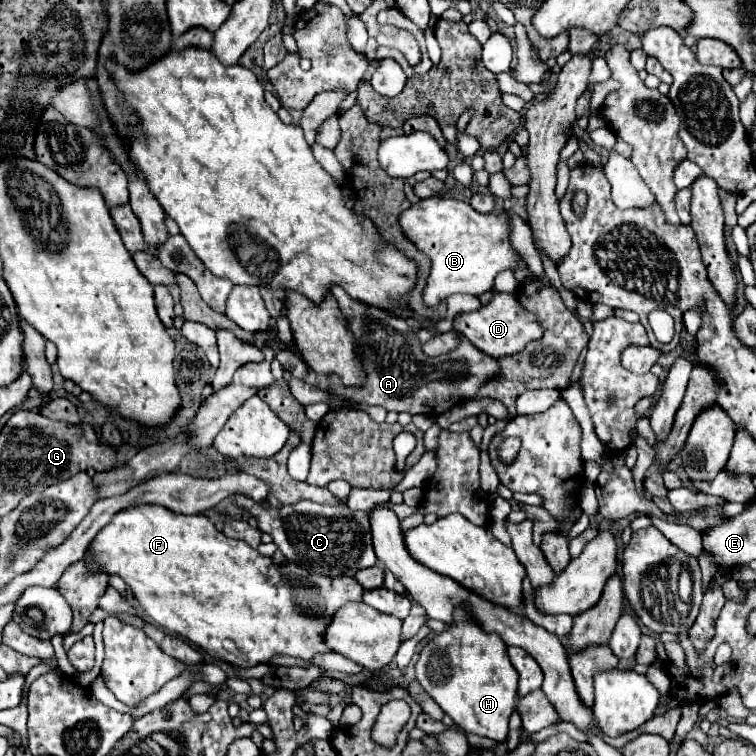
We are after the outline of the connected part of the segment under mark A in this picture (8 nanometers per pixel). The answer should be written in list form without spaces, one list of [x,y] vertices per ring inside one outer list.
[[[333,287],[333,295],[339,303],[339,309],[343,311],[349,329],[355,333],[357,345],[361,347],[361,359],[367,371],[367,381],[363,387],[347,389],[341,385],[341,379],[337,375],[329,375],[329,387],[337,391],[339,395],[365,403],[365,405],[381,405],[385,411],[407,411],[411,415],[443,415],[451,407],[463,401],[475,399],[477,391],[485,381],[499,377],[501,369],[497,359],[481,353],[469,339],[465,339],[465,345],[461,345],[461,353],[441,355],[441,357],[427,357],[421,351],[421,343],[415,339],[415,331],[407,327],[407,321],[393,317],[387,311],[381,311],[377,307],[361,305],[359,301],[353,301],[347,297],[347,293],[341,287]]]

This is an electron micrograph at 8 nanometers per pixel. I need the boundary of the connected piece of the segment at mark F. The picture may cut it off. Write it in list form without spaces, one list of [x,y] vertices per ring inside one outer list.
[[[137,505],[115,513],[111,525],[89,545],[87,557],[105,573],[119,575],[133,591],[147,615],[169,633],[187,637],[213,659],[227,665],[249,669],[269,663],[275,655],[299,657],[311,661],[319,653],[329,653],[325,629],[337,609],[349,601],[361,601],[363,587],[353,577],[325,577],[309,573],[305,567],[285,561],[275,565],[271,557],[261,555],[245,541],[227,539],[205,515],[177,515],[161,505]]]

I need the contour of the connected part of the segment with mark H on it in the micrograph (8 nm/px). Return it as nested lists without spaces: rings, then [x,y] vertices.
[[[455,609],[453,613],[455,621],[451,627],[443,633],[439,633],[433,641],[429,641],[421,653],[419,661],[415,665],[417,669],[417,681],[425,689],[425,693],[455,721],[459,729],[465,733],[473,733],[479,737],[489,737],[497,743],[507,741],[507,729],[509,729],[509,717],[515,709],[517,701],[517,671],[509,663],[507,657],[507,645],[501,641],[495,633],[485,633],[475,623],[475,619],[465,613],[465,609]]]

